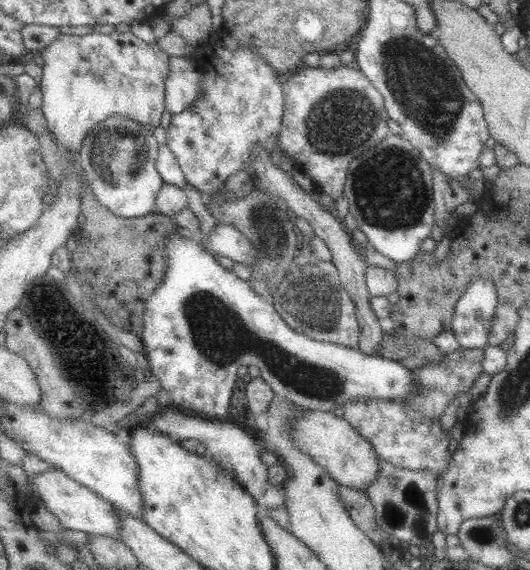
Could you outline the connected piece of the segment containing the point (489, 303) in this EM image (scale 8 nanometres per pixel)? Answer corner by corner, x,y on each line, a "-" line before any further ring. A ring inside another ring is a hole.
477,277
461,296
453,315
452,330
464,349
485,348
499,300
492,279

